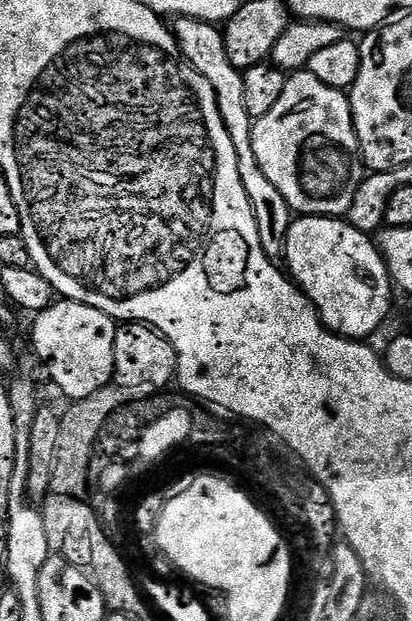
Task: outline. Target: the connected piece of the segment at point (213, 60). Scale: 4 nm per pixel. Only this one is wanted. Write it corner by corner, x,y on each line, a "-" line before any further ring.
204,20
177,21
172,31
178,39
178,45
182,56
196,71
214,87
214,93
220,106
220,114
226,123
228,134
232,138
232,146
236,146
238,165
240,166
240,182
244,182
244,190
250,199
250,205
256,218
256,230
260,230
260,246
264,246
264,254
268,258
278,262
286,255
286,243
288,242
288,230
292,223
292,213
288,202
284,202
284,194
268,182
264,170
260,170
260,162
256,162
256,154
252,150
252,130
255,117
248,114
248,105
244,102
244,78
242,72
236,66
232,66
228,60
228,50
224,46
224,32
221,27
208,24

